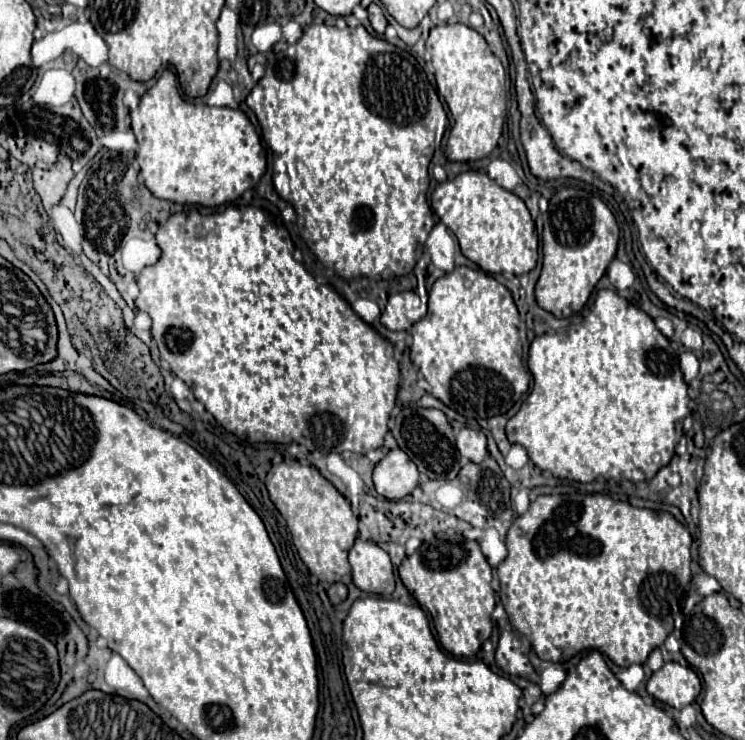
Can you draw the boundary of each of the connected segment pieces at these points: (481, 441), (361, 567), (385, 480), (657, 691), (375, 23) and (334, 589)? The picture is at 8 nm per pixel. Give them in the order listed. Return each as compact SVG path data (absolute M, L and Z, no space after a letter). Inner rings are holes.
M462 428L456 434L456 446L460 450L460 454L470 460L470 462L480 462L488 456L488 448L486 448L486 436L482 430L472 430L472 428Z
M356 540L350 550L352 582L372 594L390 596L394 590L394 574L390 556L372 540Z
M400 448L390 450L372 472L376 492L388 500L402 500L420 484L416 464Z
M666 662L650 676L646 690L660 702L680 710L696 700L702 684L692 668L680 666L678 662Z
M370 4L370 6L368 6L368 14L370 14L370 24L372 24L372 28L374 28L378 34L384 34L384 28L386 28L386 18L384 18L384 14L382 14L380 6Z
M337 582L330 585L329 589L327 590L327 595L330 601L337 605L343 602L348 596L348 589L345 584L342 582Z

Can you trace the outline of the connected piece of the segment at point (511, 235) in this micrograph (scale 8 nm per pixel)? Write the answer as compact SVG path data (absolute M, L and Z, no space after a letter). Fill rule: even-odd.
M470 170L438 184L432 198L438 218L456 234L462 254L490 274L526 274L538 260L538 235L526 204L510 190L500 188L486 172Z

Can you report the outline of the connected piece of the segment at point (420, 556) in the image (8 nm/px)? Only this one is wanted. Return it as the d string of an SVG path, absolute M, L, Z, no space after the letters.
M440 532L432 542L424 542L412 556L406 556L398 568L398 574L408 588L418 600L422 608L426 608L432 616L434 628L438 632L440 644L444 650L448 650L454 656L466 658L472 656L480 650L480 646L490 638L492 632L492 612L494 612L494 590L490 586L492 582L492 568L486 562L484 554L480 552L480 546L472 540L466 540L462 534L452 534L452 532Z

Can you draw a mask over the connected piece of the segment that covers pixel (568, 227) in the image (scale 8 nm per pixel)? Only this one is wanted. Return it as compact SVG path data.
M562 188L550 198L542 232L542 272L536 284L538 304L556 318L568 318L582 310L596 282L616 256L618 224L608 206L582 188Z

